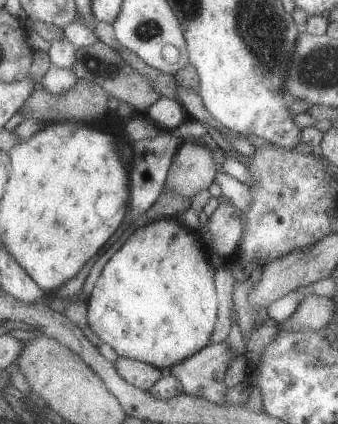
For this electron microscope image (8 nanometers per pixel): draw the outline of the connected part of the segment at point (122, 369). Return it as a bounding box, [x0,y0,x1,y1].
[115,357,162,390]

